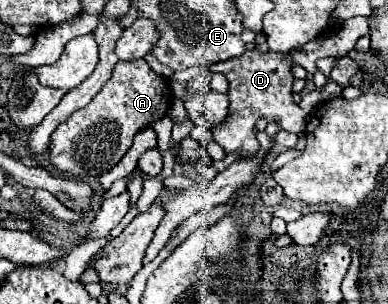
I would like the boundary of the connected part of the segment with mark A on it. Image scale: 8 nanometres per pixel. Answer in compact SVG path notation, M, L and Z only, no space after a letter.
M145 59L119 61L93 101L53 131L49 145L51 163L61 173L85 177L93 187L99 187L99 177L121 161L133 145L135 133L169 115L173 101L175 97L173 91L167 89L167 79L153 73Z

